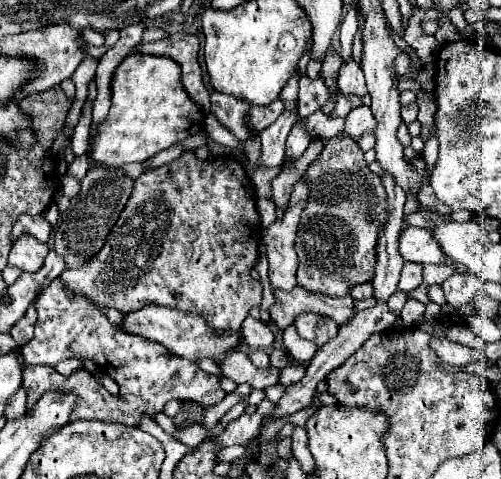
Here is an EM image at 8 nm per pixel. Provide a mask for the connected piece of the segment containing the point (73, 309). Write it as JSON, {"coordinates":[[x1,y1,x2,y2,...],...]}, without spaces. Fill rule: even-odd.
{"coordinates":[[54,278,46,290,42,290,40,300,36,304,38,318,34,338,22,346,22,354,26,358,24,370,24,390,26,390,26,410,32,412,38,398,46,392,58,394,74,394,76,404,70,420,86,418,104,422,122,422,126,426,136,426,138,418,146,412,154,416,162,412,168,400,194,400,202,406,218,404,224,400,226,392,220,388,218,378,214,374,206,374,198,368,196,362,190,362,182,356,170,354,164,346,156,342,146,342,144,338,134,338,130,334,122,334,118,326,108,322,108,318,86,298,84,294,72,294,60,278],[66,358,82,358,92,360,98,366,106,366,107,373,120,384,119,395,106,392,102,384,86,370,76,370,68,378,62,378,54,368,56,362],[42,364,42,366,38,366]]}

